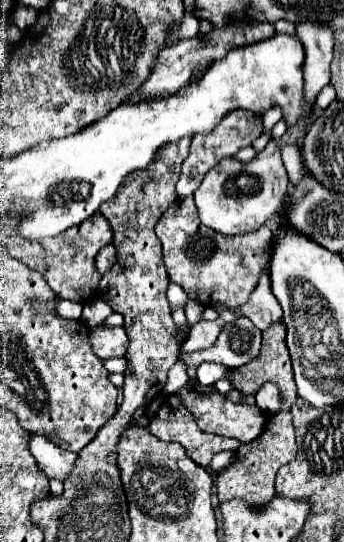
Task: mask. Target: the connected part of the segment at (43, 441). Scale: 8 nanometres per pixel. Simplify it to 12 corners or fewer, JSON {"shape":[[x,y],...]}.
{"shape":[[32,435],[32,451],[48,479],[64,481],[76,453]]}

